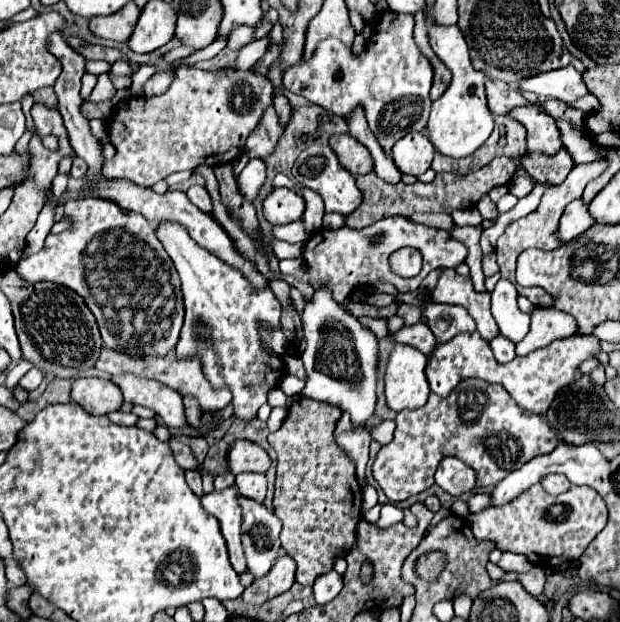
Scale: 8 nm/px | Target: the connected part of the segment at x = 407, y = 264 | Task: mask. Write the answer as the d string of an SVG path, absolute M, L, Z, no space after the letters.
M405 247L391 255L391 267L399 277L415 277L421 271L422 256L417 249Z

